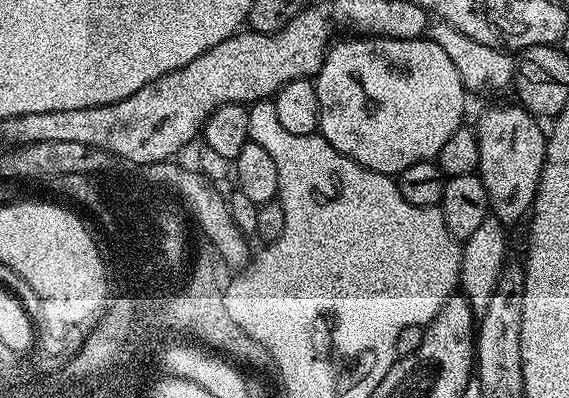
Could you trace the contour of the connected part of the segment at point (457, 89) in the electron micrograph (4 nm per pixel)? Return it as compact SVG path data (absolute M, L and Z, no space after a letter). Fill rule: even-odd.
M348 36L345 42L333 41L328 47L328 54L324 57L320 73L316 75L314 81L316 83L316 91L318 92L318 104L320 105L319 134L338 152L350 156L350 160L354 160L358 164L362 164L379 174L395 176L406 168L410 168L410 164L433 161L439 155L442 144L446 144L446 140L450 140L450 136L454 136L454 132L465 121L464 96L466 96L466 89L463 80L461 80L453 61L446 56L442 48L438 44L432 43L425 36L419 38Z

